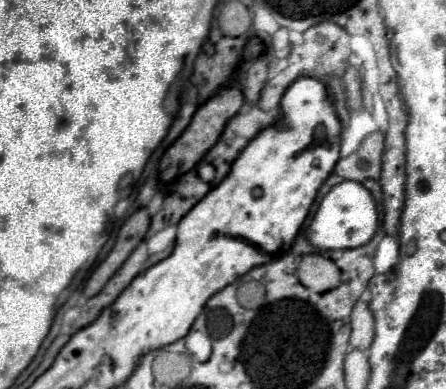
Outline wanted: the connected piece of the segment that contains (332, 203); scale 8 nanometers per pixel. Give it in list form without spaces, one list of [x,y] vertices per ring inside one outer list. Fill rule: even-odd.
[[[342,182],[334,186],[318,206],[316,216],[306,228],[306,238],[320,250],[358,248],[370,242],[378,228],[378,212],[372,194],[360,182]]]

